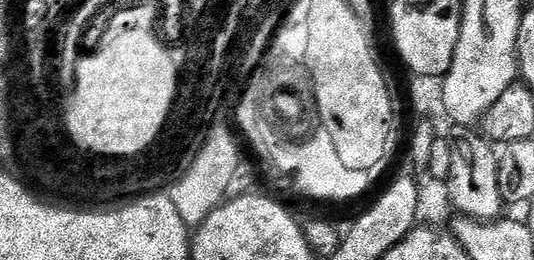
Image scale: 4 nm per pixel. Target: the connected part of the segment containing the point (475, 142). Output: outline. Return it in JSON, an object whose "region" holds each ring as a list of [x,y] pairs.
{"region":[[[468,129],[459,133],[461,135],[451,136],[450,139],[450,173],[446,182],[451,210],[469,219],[495,221],[501,218],[503,211],[500,210],[506,207],[498,189],[497,152],[483,134],[471,135],[473,132]]]}

